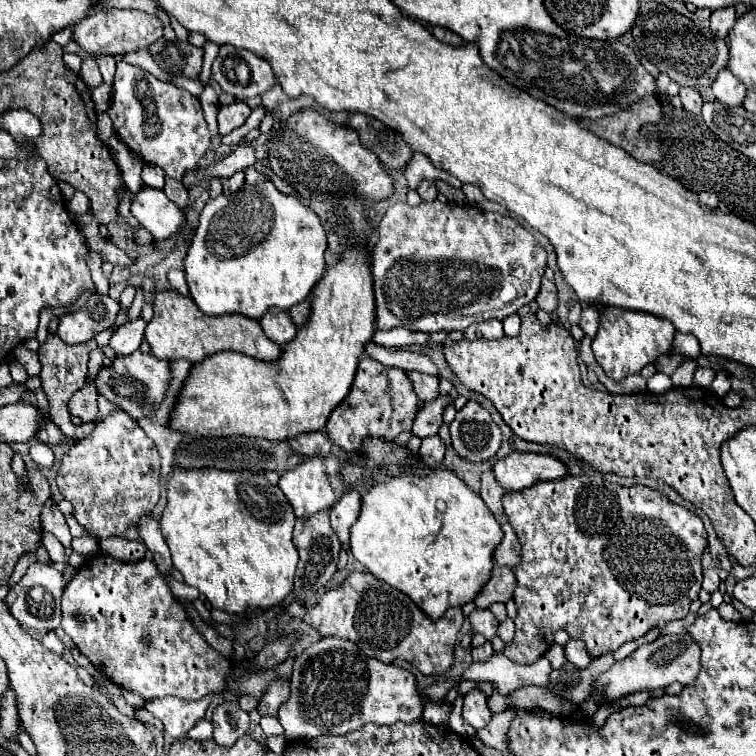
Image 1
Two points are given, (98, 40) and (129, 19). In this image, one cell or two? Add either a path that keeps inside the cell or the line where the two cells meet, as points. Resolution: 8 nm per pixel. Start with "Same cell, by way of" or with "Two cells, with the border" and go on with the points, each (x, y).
Same cell, by way of (114, 30)

